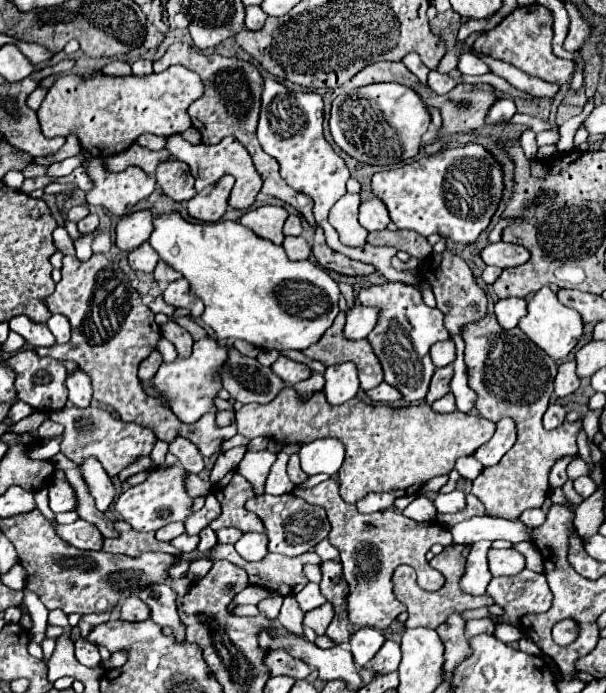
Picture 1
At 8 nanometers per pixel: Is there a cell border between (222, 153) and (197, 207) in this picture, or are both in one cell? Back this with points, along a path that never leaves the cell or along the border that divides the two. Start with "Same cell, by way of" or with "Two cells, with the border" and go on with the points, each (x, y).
Two cells, with the border (198, 193), (216, 185), (221, 178), (226, 176), (233, 177), (234, 186), (228, 201), (230, 207)

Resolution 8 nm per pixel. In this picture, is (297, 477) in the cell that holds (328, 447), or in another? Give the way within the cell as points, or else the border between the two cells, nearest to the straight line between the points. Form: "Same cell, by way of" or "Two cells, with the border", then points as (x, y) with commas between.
Two cells, with the border (298, 453), (298, 455), (300, 456), (300, 465), (303, 469), (303, 472), (306, 472), (310, 476)

